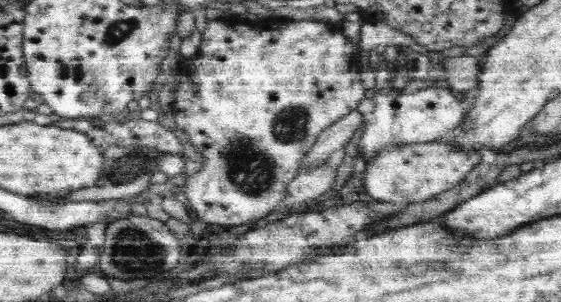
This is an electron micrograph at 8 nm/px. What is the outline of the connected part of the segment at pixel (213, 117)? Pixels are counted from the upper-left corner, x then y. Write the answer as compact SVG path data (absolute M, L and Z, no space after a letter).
M220 18L207 22L206 29L202 32L202 44L198 53L190 57L188 66L190 73L186 75L186 60L182 64L182 74L177 76L177 86L175 91L175 101L172 104L172 112L176 114L175 124L188 133L189 144L198 148L202 156L206 158L204 162L204 170L190 175L188 178L188 190L185 190L185 196L188 202L192 204L194 212L200 216L200 220L210 222L210 224L222 224L222 226L236 226L236 224L244 224L244 222L256 222L256 218L264 218L268 216L272 210L276 210L274 206L285 198L286 187L290 181L298 175L298 170L302 166L302 159L308 155L309 150L315 145L318 137L334 122L348 116L350 112L354 112L361 100L365 99L367 89L360 82L361 76L360 60L356 60L356 45L352 43L342 32L326 28L327 22L316 20L316 18L308 18L306 20L298 20L298 22L278 22L278 18L274 18L274 22L268 22L268 18L246 24L226 24L220 22Z

